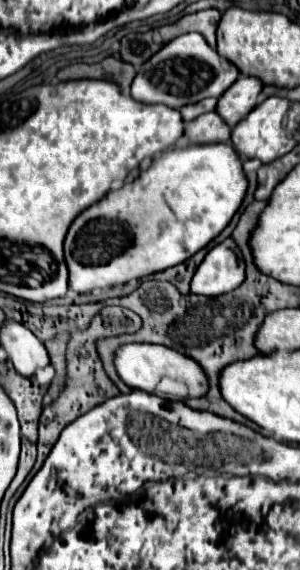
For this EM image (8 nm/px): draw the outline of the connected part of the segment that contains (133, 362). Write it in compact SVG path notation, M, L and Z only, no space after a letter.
M126 344L122 348L116 350L116 370L120 374L120 378L138 390L150 392L154 394L158 382L168 376L176 382L186 384L190 398L202 398L208 392L208 380L206 380L206 372L202 372L202 368L198 368L198 364L194 364L194 360L190 360L190 356L182 356L180 352L174 352L166 346L154 346L154 344Z

